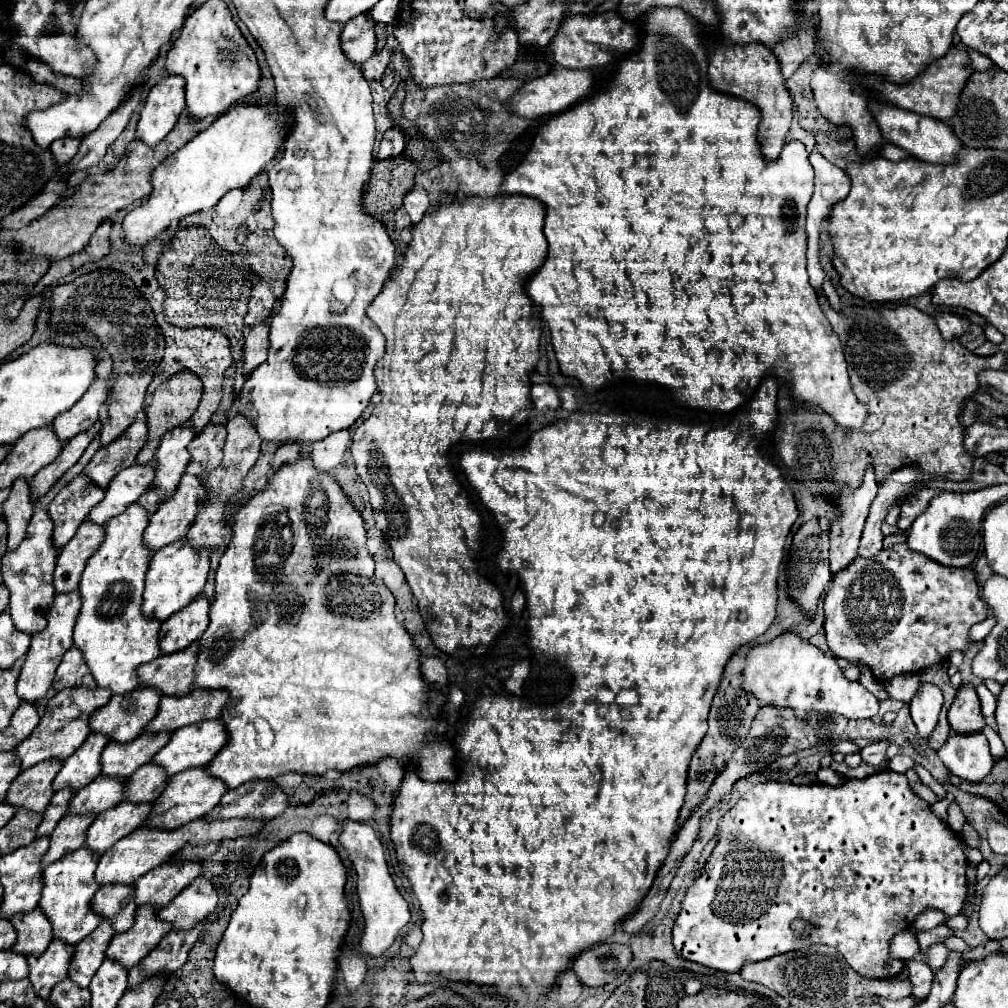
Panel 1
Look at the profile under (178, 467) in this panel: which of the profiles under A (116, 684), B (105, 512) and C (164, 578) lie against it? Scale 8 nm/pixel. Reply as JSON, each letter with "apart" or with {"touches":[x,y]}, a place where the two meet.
{"A":{"touches":[143,508]},"B":{"touches":[150,484]},"C":"apart"}

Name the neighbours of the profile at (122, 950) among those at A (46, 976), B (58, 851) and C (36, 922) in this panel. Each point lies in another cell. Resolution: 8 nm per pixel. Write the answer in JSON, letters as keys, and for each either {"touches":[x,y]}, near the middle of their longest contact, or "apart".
{"A":"apart","B":"apart","C":"apart"}

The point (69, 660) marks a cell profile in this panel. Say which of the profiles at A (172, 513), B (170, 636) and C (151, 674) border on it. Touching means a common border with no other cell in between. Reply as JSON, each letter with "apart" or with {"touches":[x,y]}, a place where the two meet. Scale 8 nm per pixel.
{"A":"apart","B":"apart","C":"apart"}

